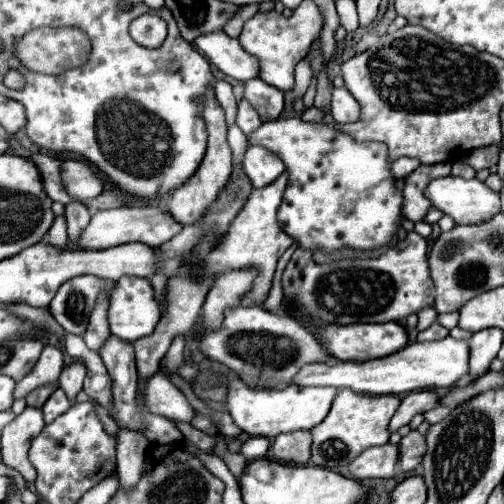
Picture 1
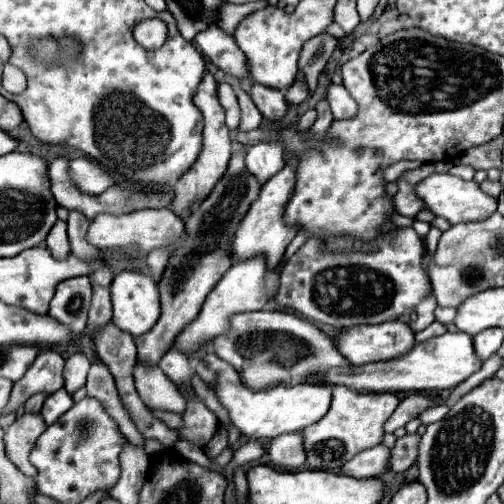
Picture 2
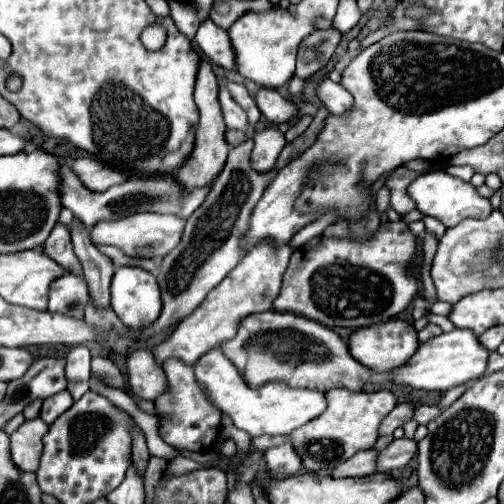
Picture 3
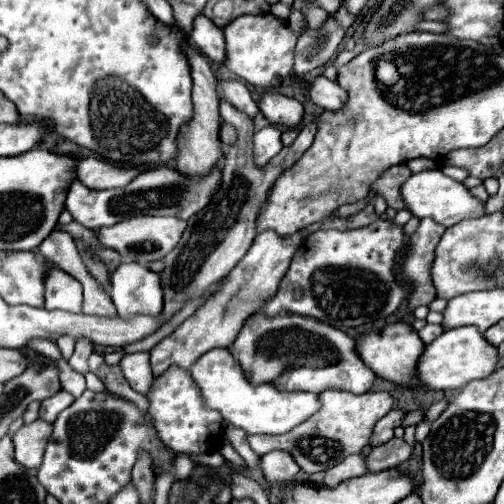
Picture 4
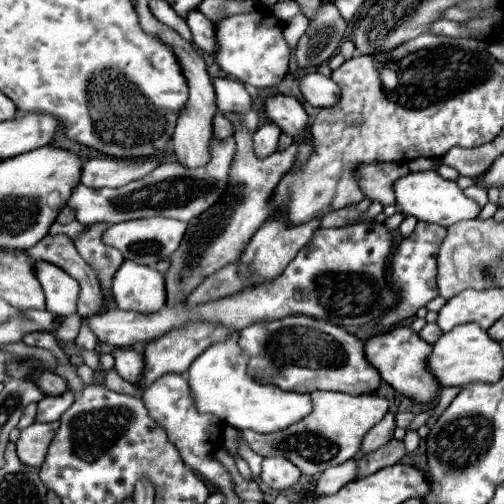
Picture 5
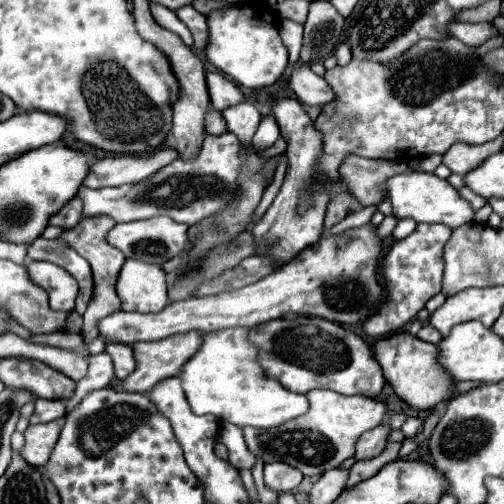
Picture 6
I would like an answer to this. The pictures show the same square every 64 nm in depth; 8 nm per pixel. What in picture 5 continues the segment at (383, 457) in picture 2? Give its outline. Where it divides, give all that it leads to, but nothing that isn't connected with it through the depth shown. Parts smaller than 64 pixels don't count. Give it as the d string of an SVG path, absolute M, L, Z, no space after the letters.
M348 460L340 466L334 466L334 468L328 468L326 472L322 472L322 476L318 478L316 482L316 488L314 488L314 496L332 496L336 494L344 484L352 482L356 476L356 462L354 460Z

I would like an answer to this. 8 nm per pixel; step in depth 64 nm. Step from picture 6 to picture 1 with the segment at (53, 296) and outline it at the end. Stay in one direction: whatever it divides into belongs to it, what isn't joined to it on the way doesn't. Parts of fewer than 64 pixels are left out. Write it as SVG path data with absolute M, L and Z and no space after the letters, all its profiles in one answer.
M96 276L72 278L58 288L54 300L50 302L50 312L68 334L82 336L86 332L88 316L94 308L98 294L102 290L110 292L112 288L112 280L100 280Z

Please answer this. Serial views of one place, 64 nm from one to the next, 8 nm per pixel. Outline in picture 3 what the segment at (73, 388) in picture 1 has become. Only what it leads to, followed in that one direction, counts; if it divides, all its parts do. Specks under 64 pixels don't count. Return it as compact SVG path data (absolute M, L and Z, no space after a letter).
M74 346L66 358L66 378L72 382L90 378L90 350L86 346Z

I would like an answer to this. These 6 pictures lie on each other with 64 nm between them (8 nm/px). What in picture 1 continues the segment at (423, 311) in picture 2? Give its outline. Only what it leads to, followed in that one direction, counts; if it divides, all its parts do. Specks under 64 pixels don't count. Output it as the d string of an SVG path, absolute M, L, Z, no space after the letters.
M424 308L418 312L418 324L416 324L416 330L426 330L432 322L436 322L436 316L438 312L434 308Z

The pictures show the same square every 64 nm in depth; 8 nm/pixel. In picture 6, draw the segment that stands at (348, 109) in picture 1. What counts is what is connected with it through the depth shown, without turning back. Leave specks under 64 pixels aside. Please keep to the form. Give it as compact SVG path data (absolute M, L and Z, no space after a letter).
M300 66L290 74L290 88L298 100L308 106L326 106L336 96L330 84L308 66Z

